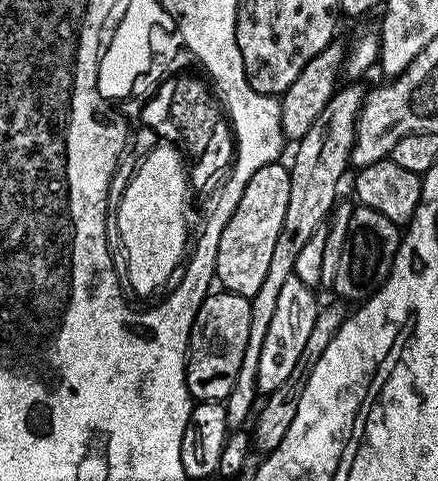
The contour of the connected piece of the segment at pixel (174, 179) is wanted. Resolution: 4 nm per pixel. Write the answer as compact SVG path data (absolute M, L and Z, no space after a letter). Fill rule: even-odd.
M165 140L150 149L154 150L138 164L137 172L130 178L121 194L121 203L117 202L115 206L115 234L121 237L121 246L125 249L123 274L127 279L128 289L130 286L137 294L153 294L173 273L174 277L186 257L187 243L190 241L189 222L185 219L185 197L189 194L189 182L185 179L186 159L182 151L171 143L172 141Z

